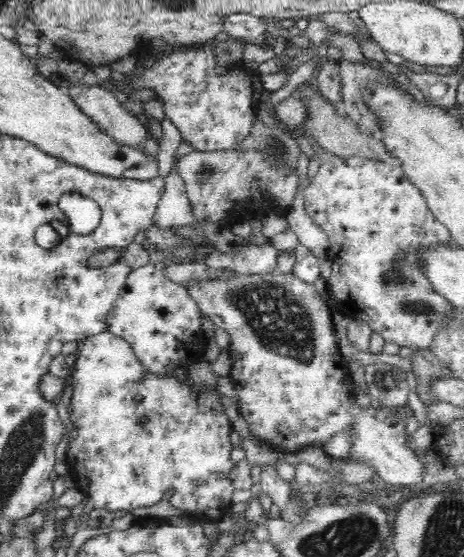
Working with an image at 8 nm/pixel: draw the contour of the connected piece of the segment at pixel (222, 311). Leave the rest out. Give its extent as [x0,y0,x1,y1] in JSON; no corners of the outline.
[183,272,425,485]

